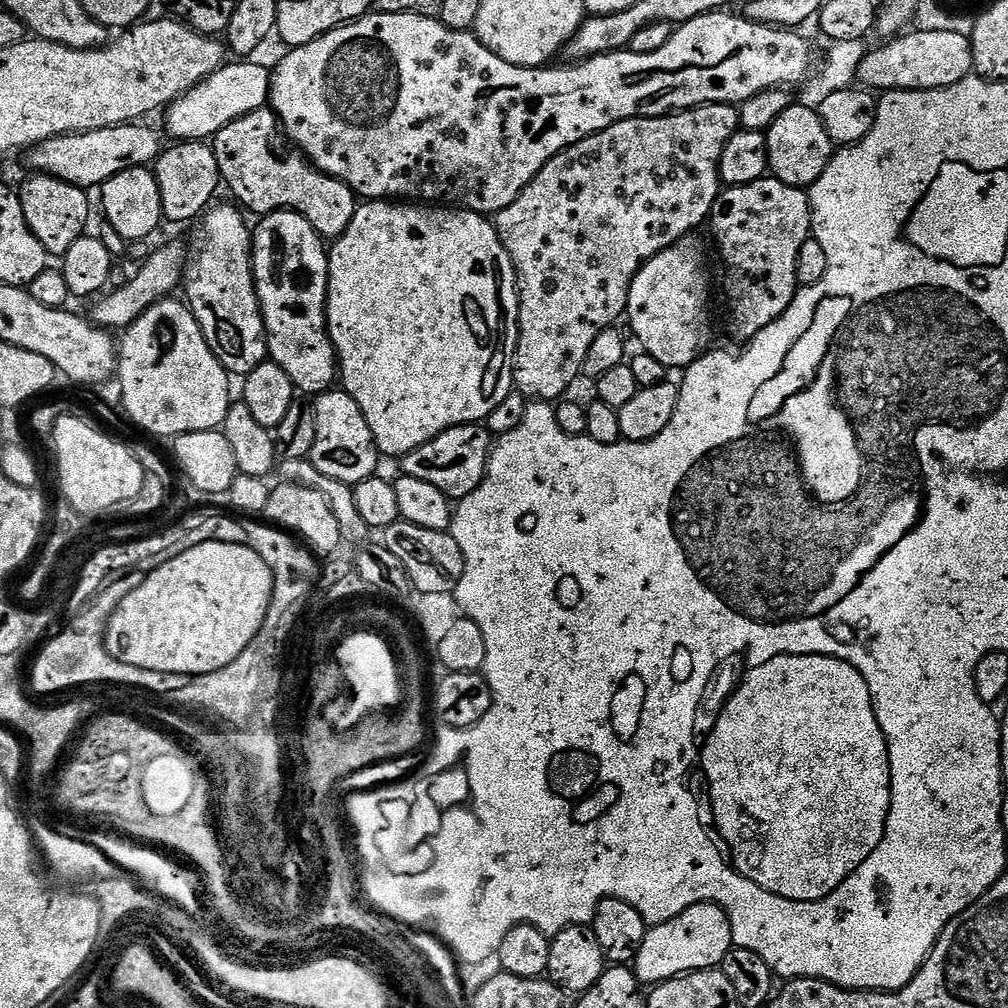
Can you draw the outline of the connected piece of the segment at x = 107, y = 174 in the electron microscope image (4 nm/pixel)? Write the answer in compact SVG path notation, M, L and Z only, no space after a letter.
M133 122L93 132L73 132L70 136L55 136L37 144L27 153L28 164L33 173L53 176L77 184L79 188L92 190L95 184L96 187L103 186L110 178L126 170L151 165L160 155L160 136L146 125L144 122Z

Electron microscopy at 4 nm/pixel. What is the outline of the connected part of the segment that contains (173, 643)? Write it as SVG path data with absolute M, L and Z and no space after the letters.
M206 541L201 545L194 546L184 554L179 554L176 558L170 558L158 567L147 573L142 582L142 586L134 588L130 594L126 594L120 600L120 605L114 610L114 614L108 617L108 623L104 630L104 645L106 650L118 662L126 662L126 666L134 666L142 670L154 670L165 672L166 674L205 676L211 672L222 670L234 662L234 658L241 656L250 645L257 639L260 627L265 627L268 619L268 608L272 604L272 571L266 562L262 562L260 555L247 544L231 544L230 542Z

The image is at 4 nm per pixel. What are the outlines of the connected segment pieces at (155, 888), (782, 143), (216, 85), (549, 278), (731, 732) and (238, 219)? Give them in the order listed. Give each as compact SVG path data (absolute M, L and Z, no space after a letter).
M92 832L87 833L86 839L89 844L92 844L98 850L102 850L102 854L106 854L106 858L117 869L125 868L130 875L137 876L144 884L149 884L149 886L144 886L150 889L151 895L165 900L168 904L180 904L180 908L188 908L188 912L193 912L197 918L204 916L204 908L200 905L200 896L202 900L201 889L198 887L197 881L196 884L192 881L191 874L193 875L193 873L187 867L184 869L182 865L175 864L175 862L180 862L163 851L139 842L133 842L123 835L115 835L111 836L108 832Z
M794 102L768 127L768 166L775 179L786 182L795 188L807 189L826 170L832 161L834 145L822 118L815 107L807 108L800 102Z
M256 62L225 63L217 72L210 74L201 84L196 84L185 96L168 105L168 132L176 142L185 140L211 141L230 122L265 107L269 103L270 72Z
M698 104L695 108L685 108L683 110L673 111L667 116L635 116L632 120L623 120L618 122L614 126L610 126L606 130L597 132L595 136L588 136L582 142L578 142L574 146L570 146L566 150L562 150L553 160L546 162L546 166L542 166L542 170L536 177L525 186L518 194L518 198L508 208L503 208L501 212L495 213L494 223L496 225L496 232L500 236L502 246L508 250L510 258L512 259L512 265L516 267L516 290L520 293L520 337L516 343L516 359L514 361L514 367L512 369L512 383L515 391L521 392L529 401L532 402L556 402L565 395L564 392L576 379L581 379L584 371L584 363L586 362L586 354L590 351L590 346L594 342L594 338L598 338L598 334L602 330L613 327L617 323L616 319L623 317L628 310L628 291L632 285L632 279L640 273L640 267L644 264L644 261L654 258L662 250L672 247L672 245L678 243L679 240L684 239L685 236L695 233L696 227L700 223L707 221L712 215L712 207L714 202L721 194L722 185L720 182L720 159L722 158L722 150L726 146L726 142L730 142L730 138L740 128L740 113L731 104Z
M779 656L757 668L748 668L735 685L732 695L725 700L716 725L707 733L698 764L699 767L704 767L704 776L708 779L708 800L712 803L710 816L714 821L715 831L726 848L728 843L727 851L730 853L731 863L736 871L770 894L802 902L826 898L837 886L846 882L854 869L866 862L866 858L870 858L878 842L882 842L892 797L888 743L874 714L870 686L866 686L862 674L858 674L858 670L850 666L850 662L833 656Z
M217 203L199 217L200 229L196 232L196 252L194 248L186 265L182 288L183 291L188 291L186 303L192 309L194 318L218 362L222 362L222 366L233 377L243 378L269 359L268 335L264 329L260 299L256 297L256 283L252 273L253 229L250 224L248 228L247 222L244 221L245 213L235 203L227 203Z

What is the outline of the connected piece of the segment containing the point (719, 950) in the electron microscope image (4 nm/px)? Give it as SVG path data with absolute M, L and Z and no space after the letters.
M695 904L670 922L649 927L634 961L636 979L644 986L655 986L687 972L701 972L707 968L719 969L726 954L734 945L728 915L717 904Z

